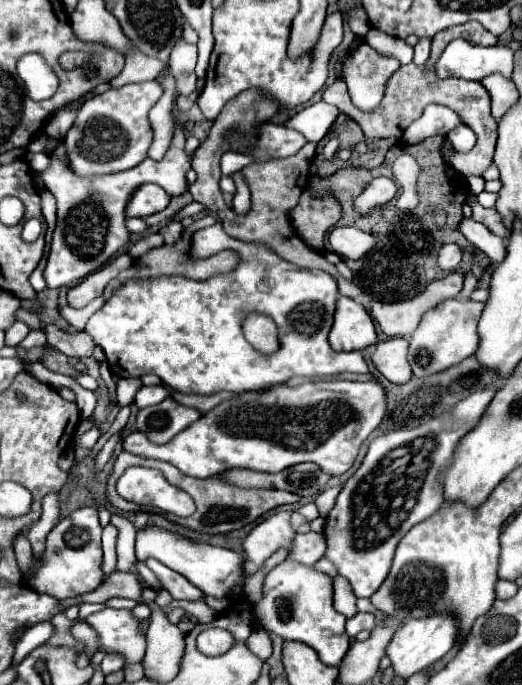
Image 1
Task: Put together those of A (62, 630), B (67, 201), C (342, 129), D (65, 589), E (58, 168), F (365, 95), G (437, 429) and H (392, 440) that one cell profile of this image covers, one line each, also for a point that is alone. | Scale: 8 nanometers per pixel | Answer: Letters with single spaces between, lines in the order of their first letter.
A
B E
C
D
F
G H

